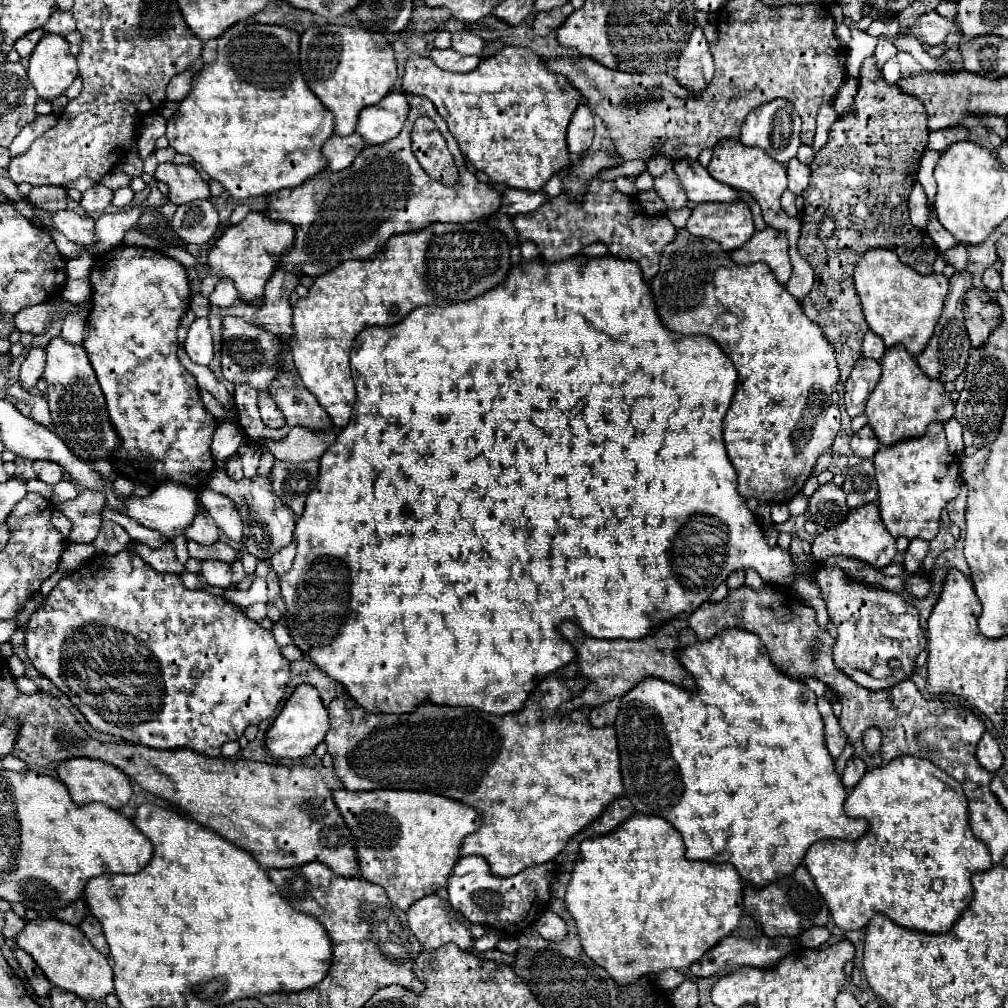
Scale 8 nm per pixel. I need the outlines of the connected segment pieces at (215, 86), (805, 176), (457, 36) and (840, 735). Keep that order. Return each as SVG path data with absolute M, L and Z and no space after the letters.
M239 22L237 26L229 28L221 38L219 38L219 56L217 56L217 62L213 66L207 66L199 72L199 76L195 78L193 82L193 90L189 92L189 96L181 102L179 110L177 110L177 116L169 118L169 124L167 124L167 140L169 140L169 146L179 152L179 154L187 154L191 156L213 180L219 180L225 190L235 198L235 200L247 200L251 196L263 196L263 194L271 194L271 192L277 192L281 188L295 188L295 186L301 186L301 182L307 182L309 178L321 174L325 168L327 168L327 160L321 152L323 144L333 136L333 130L335 130L335 120L333 120L333 114L321 106L321 100L309 90L309 86L305 84L300 69L299 60L299 46L300 35L289 28L283 28L283 26L265 26L265 24L255 24L255 22Z
M793 158L793 160L787 164L787 176L789 176L789 190L799 196L799 194L809 186L811 170L809 170L809 166L805 166L805 164L801 164L797 158Z
M455 32L451 48L461 54L479 54L485 48L485 40L469 32Z
M819 698L817 706L819 706L819 714L823 718L823 724L825 724L825 746L827 746L829 754L833 756L833 760L837 760L847 744L847 736L845 736L843 728L839 726L839 720L835 718L831 704L825 698Z

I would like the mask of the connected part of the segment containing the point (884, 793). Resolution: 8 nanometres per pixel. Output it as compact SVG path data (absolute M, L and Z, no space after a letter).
M905 756L905 758L897 758L893 762L889 762L889 766L881 766L877 770L869 770L861 780L859 784L851 790L851 796L847 796L847 802L845 802L845 812L853 818L865 818L869 820L869 830L863 838L855 840L855 842L843 842L843 840L819 840L815 842L809 850L807 850L807 856L805 856L805 866L809 870L809 874L813 876L815 880L815 886L817 890L821 892L821 896L825 898L829 910L831 910L831 916L835 920L835 924L841 928L841 930L863 930L871 918L875 914L883 914L887 916L889 920L893 920L897 926L905 926L909 930L919 930L919 932L927 932L927 934L943 934L943 932L949 932L953 928L953 924L961 918L961 914L969 908L971 900L973 900L973 886L971 886L971 876L975 872L985 872L993 866L991 862L991 854L987 850L987 846L983 842L979 842L971 828L969 828L969 808L967 808L967 798L963 794L963 788L953 780L949 778L949 774L945 774L941 768L937 768L933 762L929 760L921 760L921 758L913 758L913 756Z

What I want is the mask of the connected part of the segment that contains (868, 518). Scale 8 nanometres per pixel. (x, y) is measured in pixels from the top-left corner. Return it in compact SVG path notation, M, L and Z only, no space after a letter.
M865 504L865 506L851 510L841 524L817 534L815 542L813 542L813 556L819 562L823 562L829 556L849 556L849 558L857 558L873 568L885 568L887 564L893 562L895 554L897 554L895 538L885 530L877 504Z

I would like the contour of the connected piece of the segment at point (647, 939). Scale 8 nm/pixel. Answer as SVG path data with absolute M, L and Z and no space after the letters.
M635 814L615 832L581 842L565 904L575 920L585 954L621 986L667 968L685 970L729 936L743 916L743 880L735 866L685 860L681 834L669 822Z

